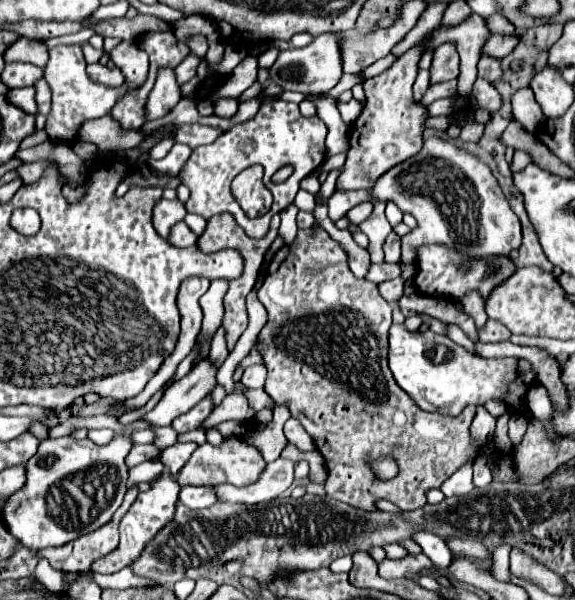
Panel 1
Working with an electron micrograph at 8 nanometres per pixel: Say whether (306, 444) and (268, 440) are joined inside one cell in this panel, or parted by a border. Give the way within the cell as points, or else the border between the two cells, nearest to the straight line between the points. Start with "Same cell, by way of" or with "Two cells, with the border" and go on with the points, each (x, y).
Two cells, with the border (288, 442), (288, 439), (285, 437), (285, 434), (283, 433), (283, 427), (284, 424), (291, 417)

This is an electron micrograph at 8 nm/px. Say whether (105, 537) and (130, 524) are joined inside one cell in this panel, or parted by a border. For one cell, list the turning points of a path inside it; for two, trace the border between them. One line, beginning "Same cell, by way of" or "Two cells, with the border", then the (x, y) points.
Two cells, with the border (91, 569), (91, 565), (98, 558), (104, 557), (118, 548), (120, 520), (134, 503), (140, 492)

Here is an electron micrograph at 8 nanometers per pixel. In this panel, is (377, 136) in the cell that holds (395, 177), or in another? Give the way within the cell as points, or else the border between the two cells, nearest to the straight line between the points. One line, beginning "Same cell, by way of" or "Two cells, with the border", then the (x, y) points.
Two cells, with the border (337, 189), (373, 191), (373, 187), (382, 177), (382, 174), (388, 172), (390, 168), (400, 165), (400, 162), (416, 156), (422, 149), (423, 141)

